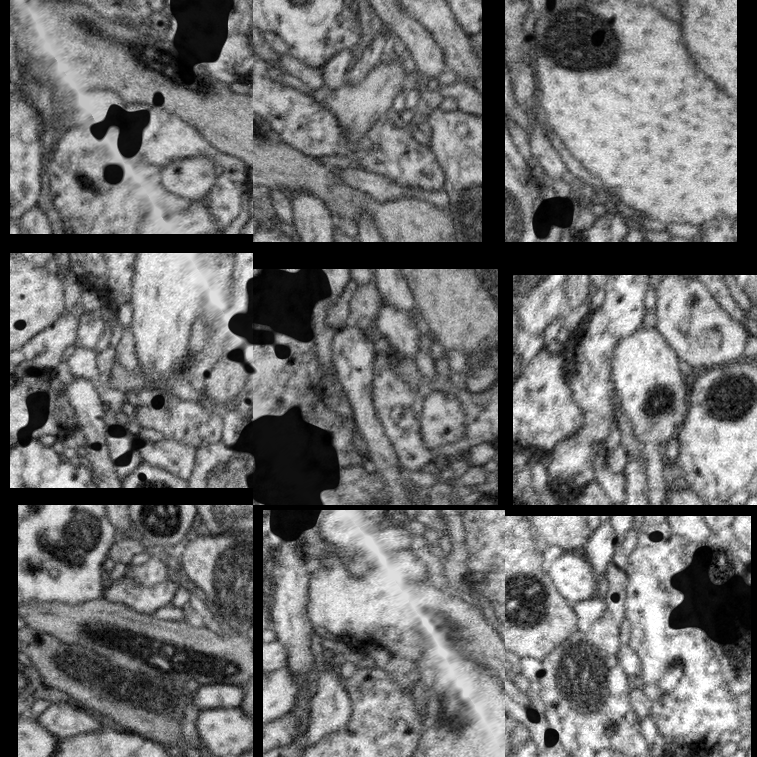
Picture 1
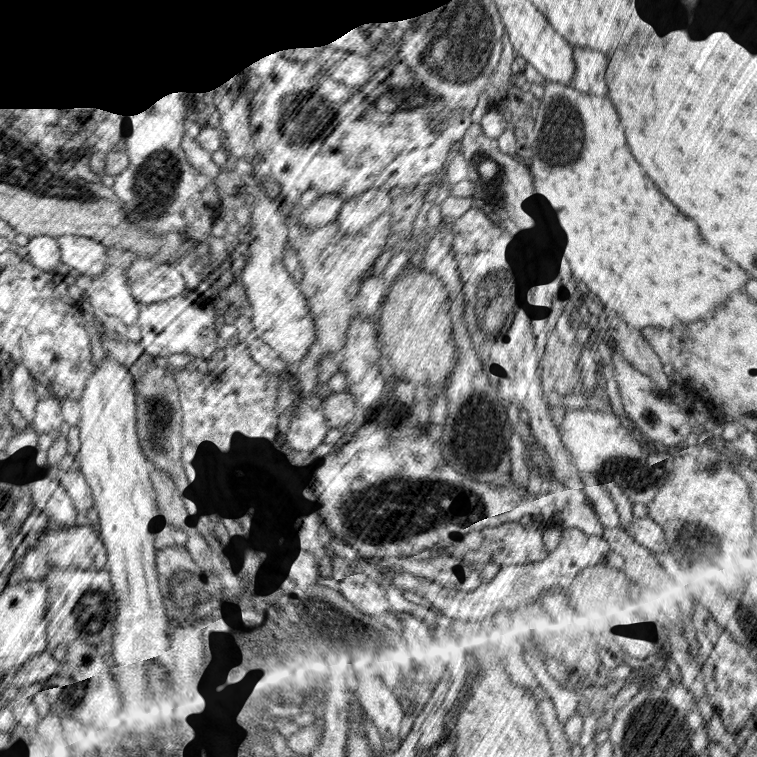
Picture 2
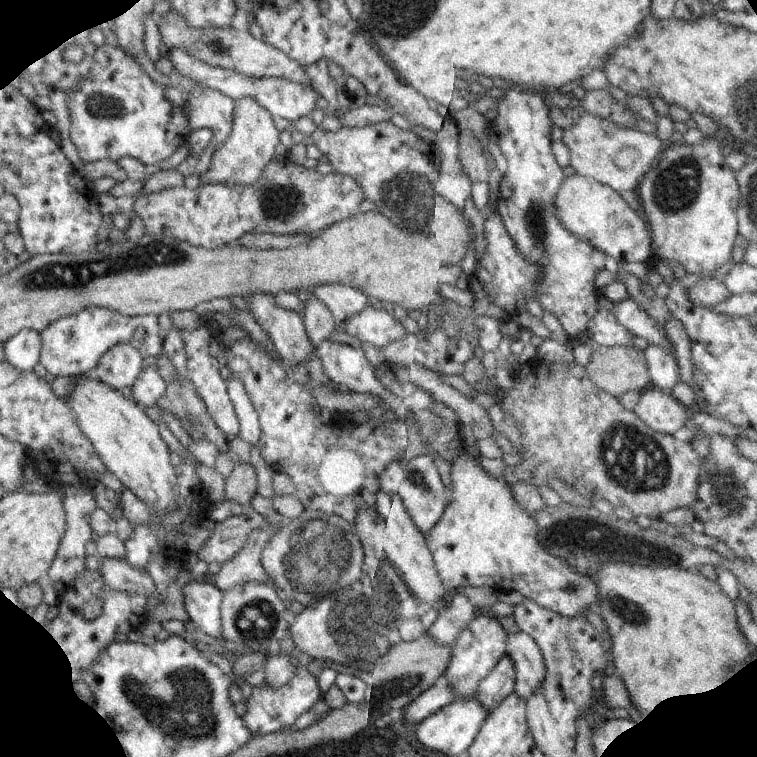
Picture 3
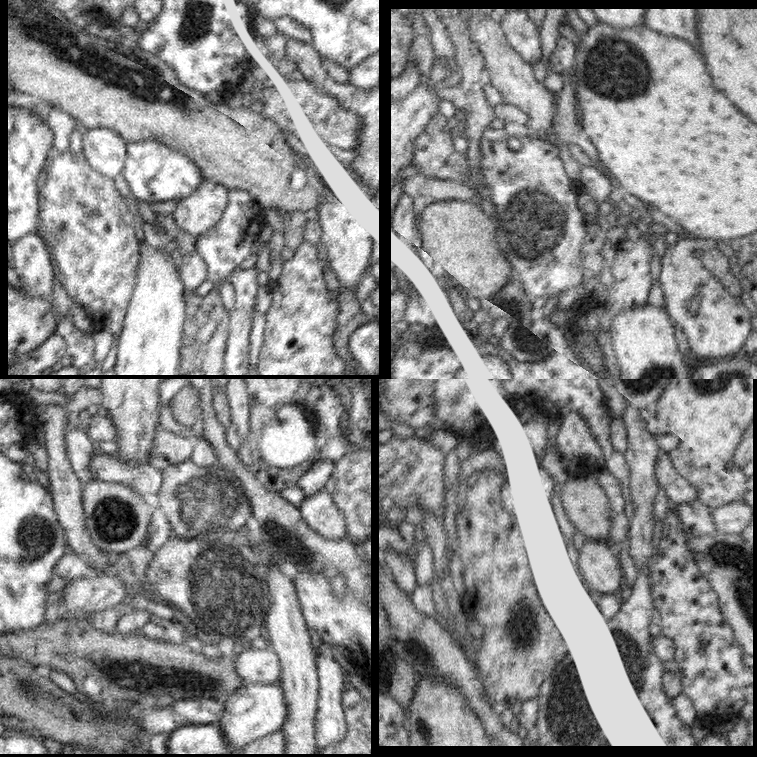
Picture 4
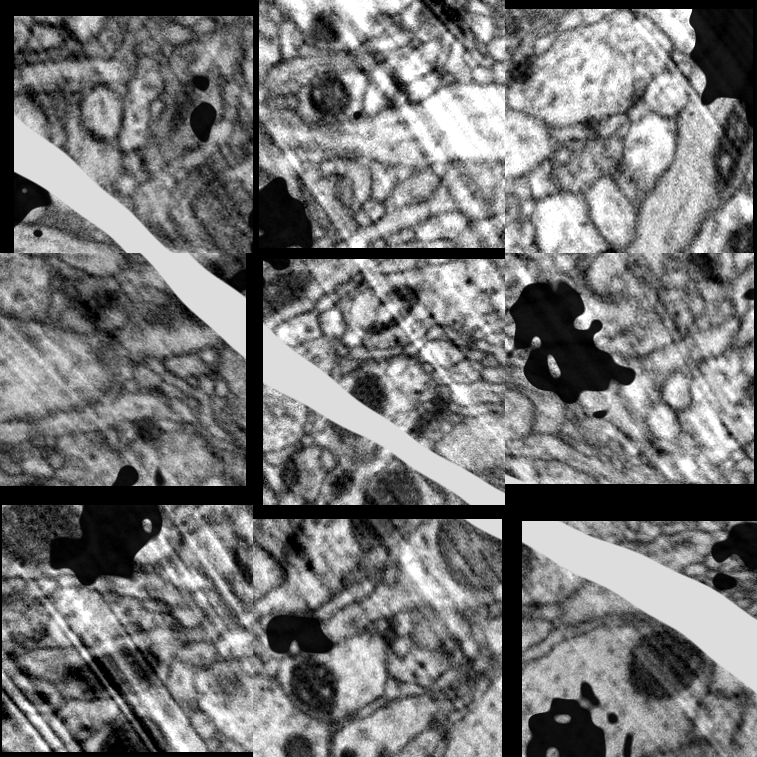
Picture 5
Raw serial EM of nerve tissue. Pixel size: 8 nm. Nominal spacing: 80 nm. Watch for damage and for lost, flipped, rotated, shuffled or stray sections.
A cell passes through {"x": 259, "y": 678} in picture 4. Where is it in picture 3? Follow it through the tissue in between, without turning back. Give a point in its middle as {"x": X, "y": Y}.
{"x": 458, "y": 616}

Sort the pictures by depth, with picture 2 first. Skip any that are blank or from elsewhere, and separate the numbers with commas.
2, 5, 4, 1, 3

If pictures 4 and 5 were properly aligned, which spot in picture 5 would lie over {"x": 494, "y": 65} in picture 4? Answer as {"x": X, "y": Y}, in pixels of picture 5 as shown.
{"x": 700, "y": 540}

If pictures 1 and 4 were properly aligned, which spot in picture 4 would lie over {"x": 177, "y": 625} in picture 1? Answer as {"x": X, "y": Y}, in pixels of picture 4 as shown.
{"x": 151, "y": 641}

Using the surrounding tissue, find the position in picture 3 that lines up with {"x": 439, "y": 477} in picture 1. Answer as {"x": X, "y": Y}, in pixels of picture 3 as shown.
{"x": 485, "y": 377}

